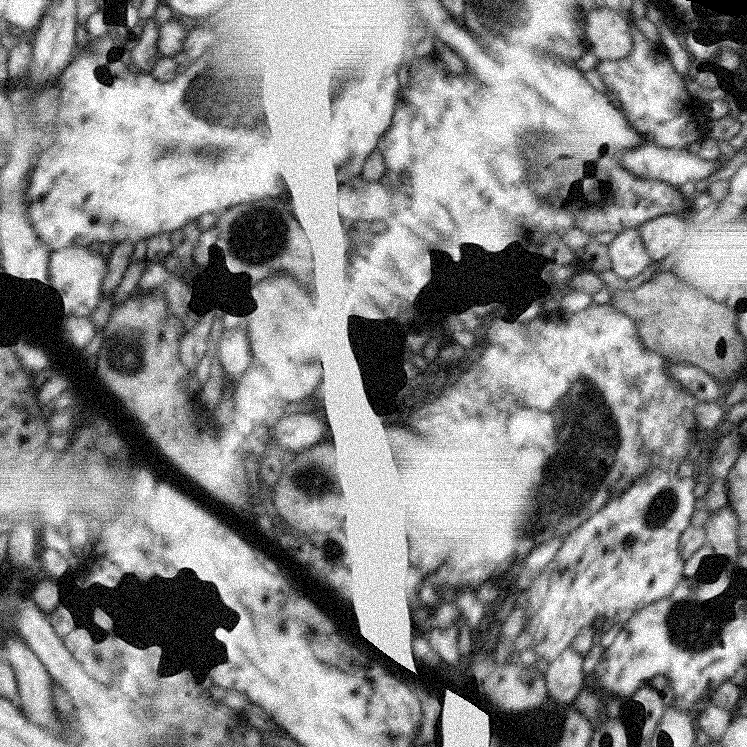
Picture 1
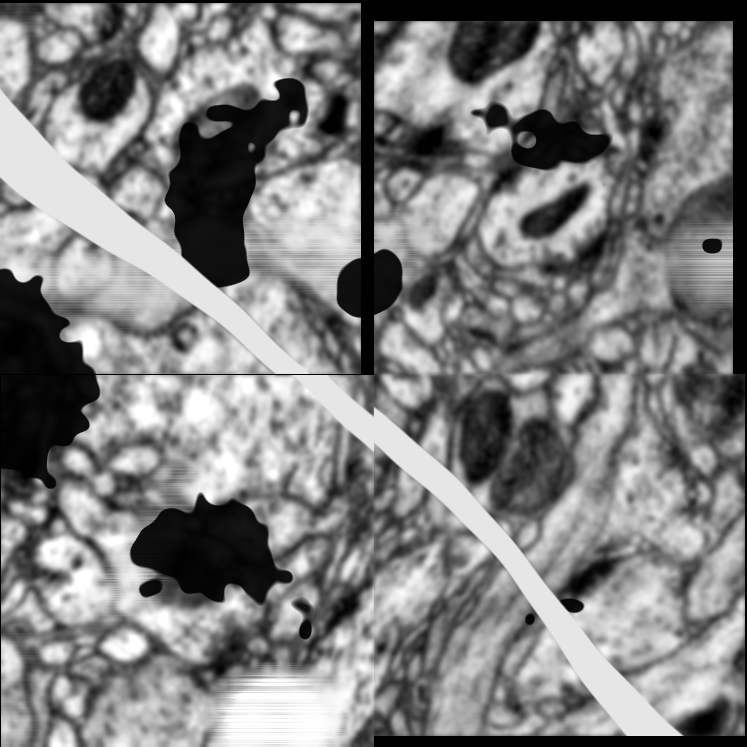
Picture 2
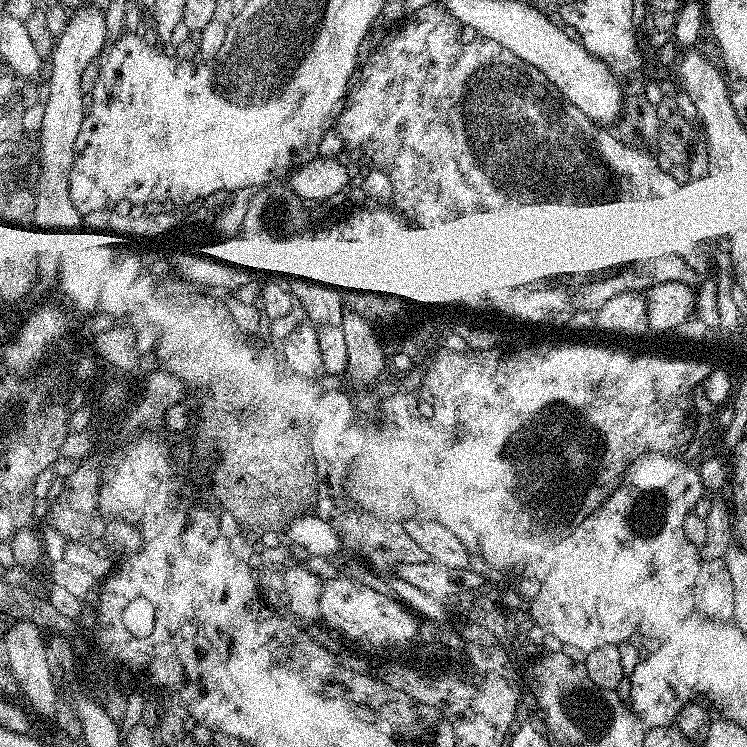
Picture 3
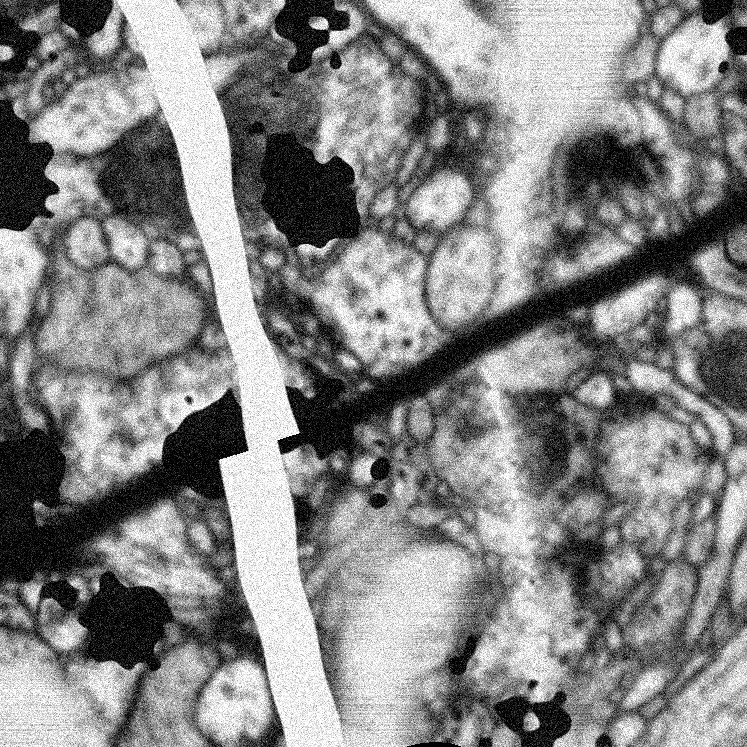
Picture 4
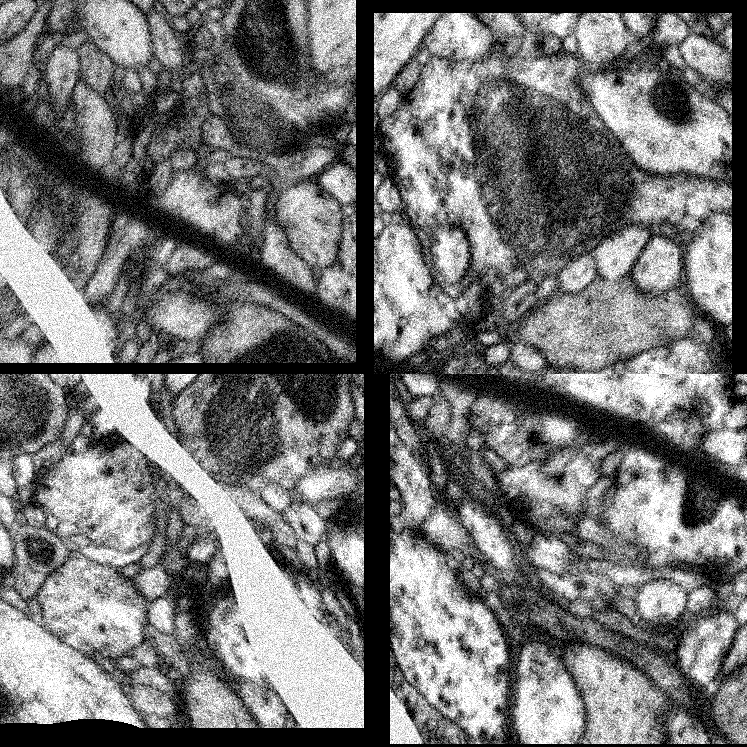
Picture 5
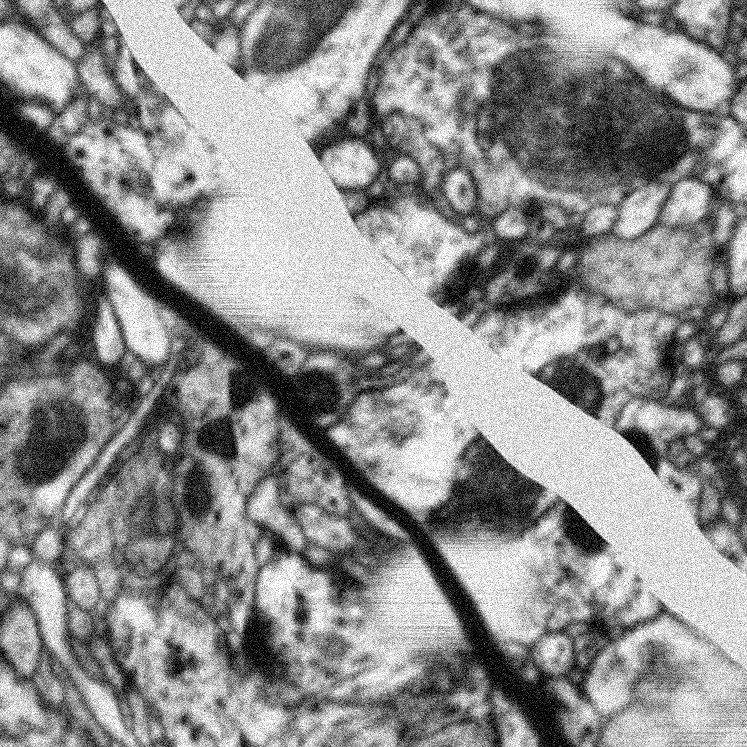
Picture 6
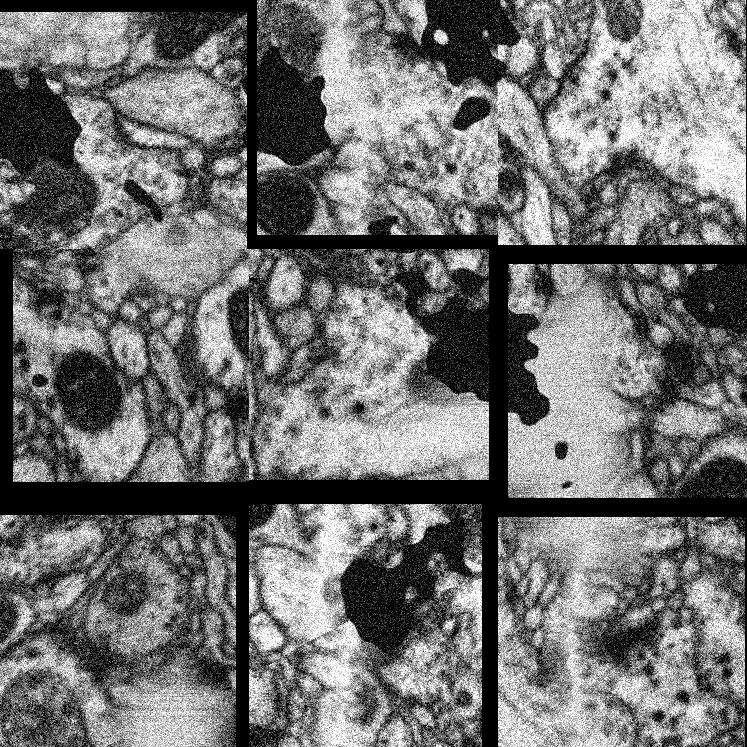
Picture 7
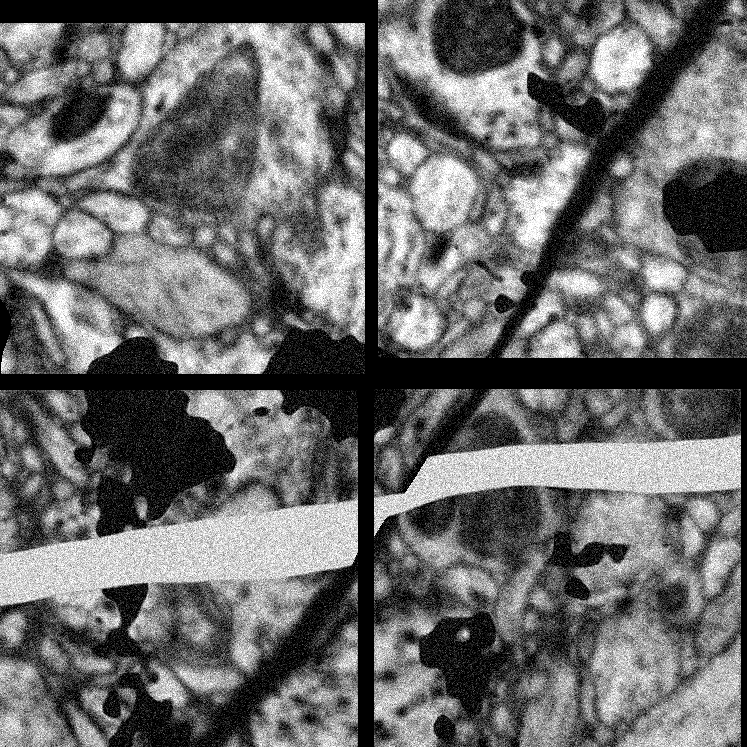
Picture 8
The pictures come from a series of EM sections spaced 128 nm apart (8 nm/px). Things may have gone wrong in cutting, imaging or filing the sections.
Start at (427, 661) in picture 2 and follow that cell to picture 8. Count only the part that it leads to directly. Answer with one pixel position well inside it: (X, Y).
(508, 614)

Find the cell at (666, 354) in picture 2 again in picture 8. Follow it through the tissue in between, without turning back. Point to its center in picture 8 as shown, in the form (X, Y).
(661, 273)

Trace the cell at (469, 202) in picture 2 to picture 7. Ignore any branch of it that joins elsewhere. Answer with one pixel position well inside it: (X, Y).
(297, 597)

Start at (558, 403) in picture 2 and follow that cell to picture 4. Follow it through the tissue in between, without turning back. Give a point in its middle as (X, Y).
(597, 392)

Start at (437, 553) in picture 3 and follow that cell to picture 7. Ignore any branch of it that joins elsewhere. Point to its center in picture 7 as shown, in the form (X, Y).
(397, 737)

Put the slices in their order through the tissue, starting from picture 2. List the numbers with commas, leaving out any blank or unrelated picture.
2, 8, 5, 4, 6, 3, 1, 7

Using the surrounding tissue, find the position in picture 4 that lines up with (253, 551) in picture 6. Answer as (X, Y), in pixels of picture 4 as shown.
(469, 537)

